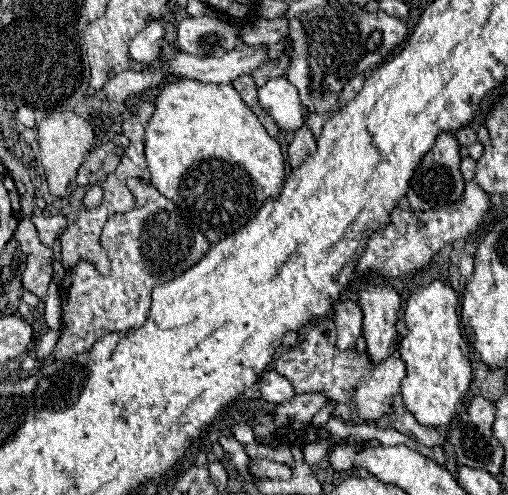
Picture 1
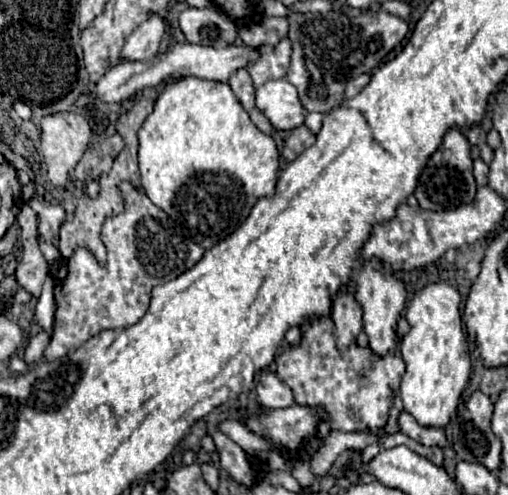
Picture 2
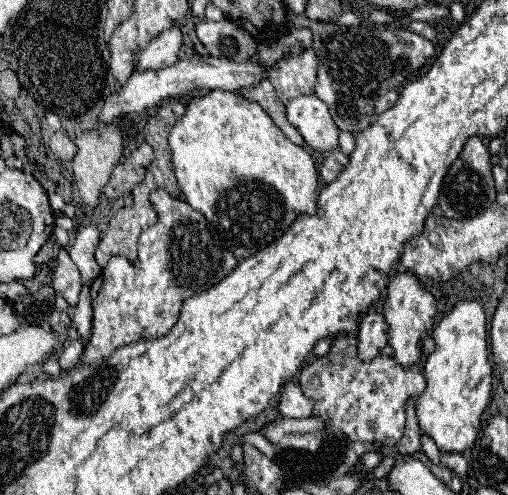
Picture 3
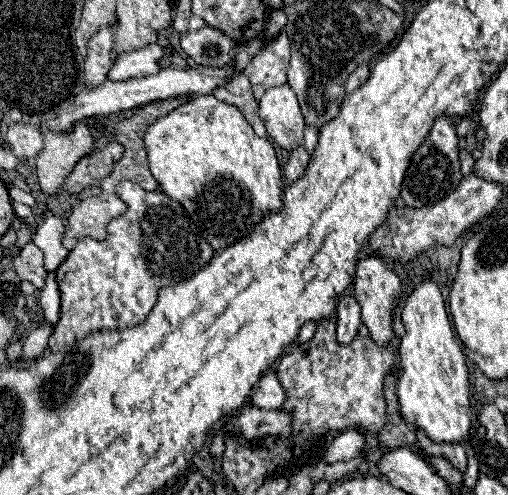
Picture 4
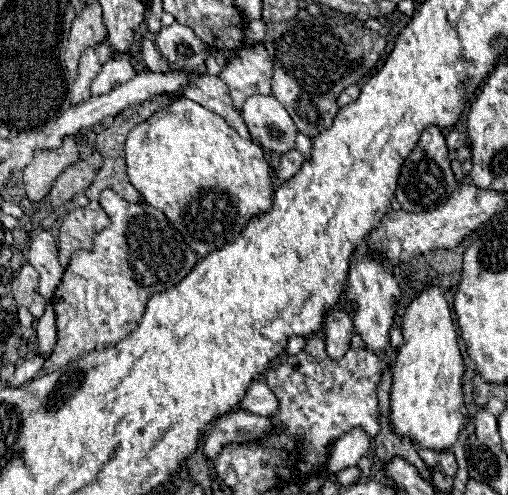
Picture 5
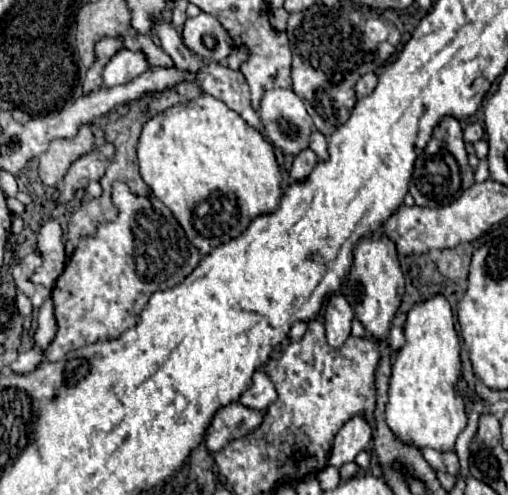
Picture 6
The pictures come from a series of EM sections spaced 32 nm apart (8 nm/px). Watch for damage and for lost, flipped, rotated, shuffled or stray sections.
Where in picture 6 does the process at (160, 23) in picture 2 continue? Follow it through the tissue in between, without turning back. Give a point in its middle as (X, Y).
(125, 66)

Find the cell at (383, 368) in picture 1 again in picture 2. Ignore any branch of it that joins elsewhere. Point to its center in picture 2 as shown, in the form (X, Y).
(357, 394)

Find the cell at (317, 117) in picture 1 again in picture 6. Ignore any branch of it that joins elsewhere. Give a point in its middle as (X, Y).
(319, 143)

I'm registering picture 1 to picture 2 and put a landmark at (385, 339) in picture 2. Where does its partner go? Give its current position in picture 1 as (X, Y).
(384, 341)

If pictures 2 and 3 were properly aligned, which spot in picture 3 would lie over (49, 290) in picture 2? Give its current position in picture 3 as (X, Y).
(87, 298)

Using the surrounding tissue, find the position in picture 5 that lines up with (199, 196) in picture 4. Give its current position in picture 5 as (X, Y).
(183, 203)

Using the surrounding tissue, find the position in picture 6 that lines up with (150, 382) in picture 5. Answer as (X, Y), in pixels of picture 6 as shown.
(156, 376)

